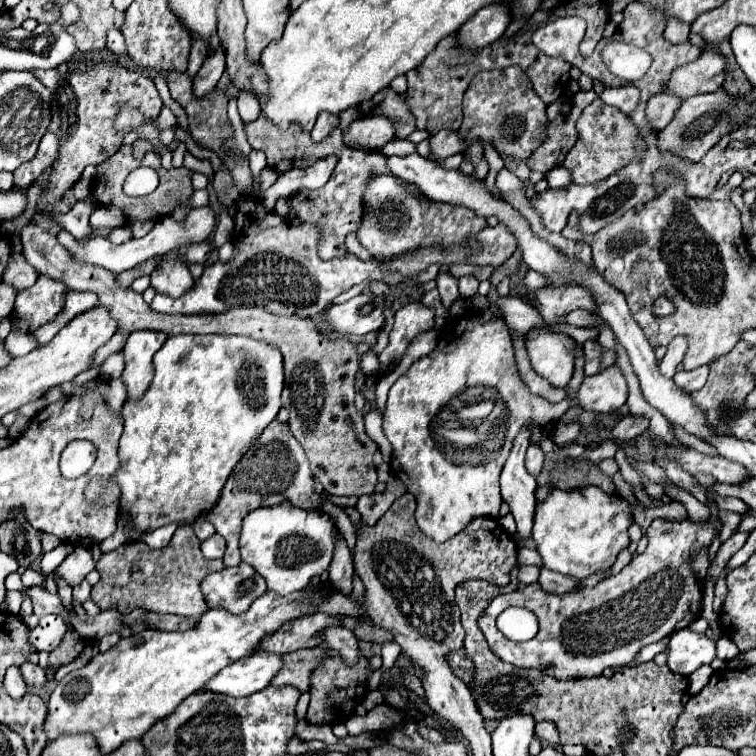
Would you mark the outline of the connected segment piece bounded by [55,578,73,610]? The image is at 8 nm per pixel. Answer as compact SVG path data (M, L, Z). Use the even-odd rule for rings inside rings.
M55 578L55 584L57 584L57 594L59 594L59 598L65 602L65 606L69 608L69 610L73 610L73 606L71 606L71 584L67 584L65 580L61 580L61 578Z

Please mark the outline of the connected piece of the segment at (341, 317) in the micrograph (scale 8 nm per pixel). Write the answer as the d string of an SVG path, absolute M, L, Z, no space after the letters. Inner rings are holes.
M359 294L343 304L331 306L325 316L327 322L339 334L361 336L373 330L379 330L385 324L385 296Z

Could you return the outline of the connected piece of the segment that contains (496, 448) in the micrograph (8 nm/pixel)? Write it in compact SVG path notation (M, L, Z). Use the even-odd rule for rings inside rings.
M468 310L464 316L457 319L453 327L442 332L443 338L439 338L439 344L431 354L413 362L411 368L397 378L397 382L389 390L389 400L387 400L387 408L385 408L385 416L383 416L383 432L393 446L391 470L395 476L399 476L399 480L407 486L407 490L411 494L415 494L417 504L419 504L417 506L417 526L421 528L423 534L427 534L435 542L445 542L445 540L453 538L461 530L461 526L465 526L465 522L469 522L469 518L475 518L475 516L497 518L499 516L499 506L503 502L501 494L499 494L499 474L509 456L513 438L519 434L519 430L525 424L531 426L533 438L539 444L539 438L549 436L551 426L575 402L581 404L585 410L597 412L597 414L611 414L613 410L617 410L619 406L623 406L627 402L627 382L625 382L621 370L617 366L611 366L595 376L585 378L583 384L579 386L579 390L573 396L567 396L561 404L551 404L539 396L533 396L529 392L529 388L523 384L523 380L519 378L517 364L513 358L513 342L511 342L505 322L491 320L487 324L479 324L476 314ZM473 388L485 388L483 400L491 400L495 406L491 412L491 434L477 448L457 448L457 444L451 444L445 438L443 428L439 424L439 414L451 414L451 412L455 414L455 408L445 412L445 406L451 406L451 402L467 402L467 400L471 400L471 404L481 402L479 396L469 394L469 390L473 390Z

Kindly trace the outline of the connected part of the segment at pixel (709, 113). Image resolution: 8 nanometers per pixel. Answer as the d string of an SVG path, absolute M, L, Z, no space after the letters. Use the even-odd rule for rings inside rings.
M719 88L717 92L711 94L697 94L693 98L687 98L681 102L681 106L677 108L673 120L661 130L657 132L657 148L659 152L673 152L689 162L697 162L701 160L709 148L713 148L727 132L735 130L735 126L731 126L731 122L727 122L727 106L731 104L729 94Z

